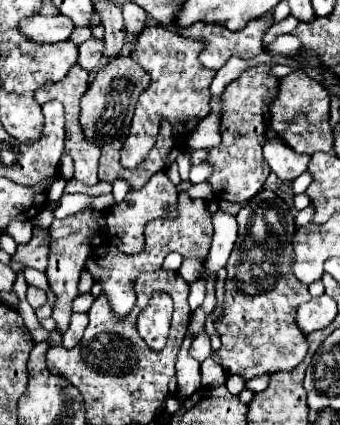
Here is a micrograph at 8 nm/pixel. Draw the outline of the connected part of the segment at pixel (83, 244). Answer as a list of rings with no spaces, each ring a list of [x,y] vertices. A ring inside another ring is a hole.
[[[86,208],[82,212],[70,214],[68,218],[62,220],[54,220],[50,226],[50,262],[46,268],[46,276],[48,276],[48,284],[50,288],[56,292],[56,306],[54,306],[54,320],[60,324],[60,334],[66,330],[68,322],[70,322],[70,314],[72,314],[72,300],[78,296],[78,280],[80,280],[80,272],[84,268],[84,262],[88,260],[88,256],[92,254],[94,246],[96,246],[96,238],[98,238],[98,230],[100,230],[100,222],[96,218],[106,216],[106,212],[98,212],[92,208]]]

